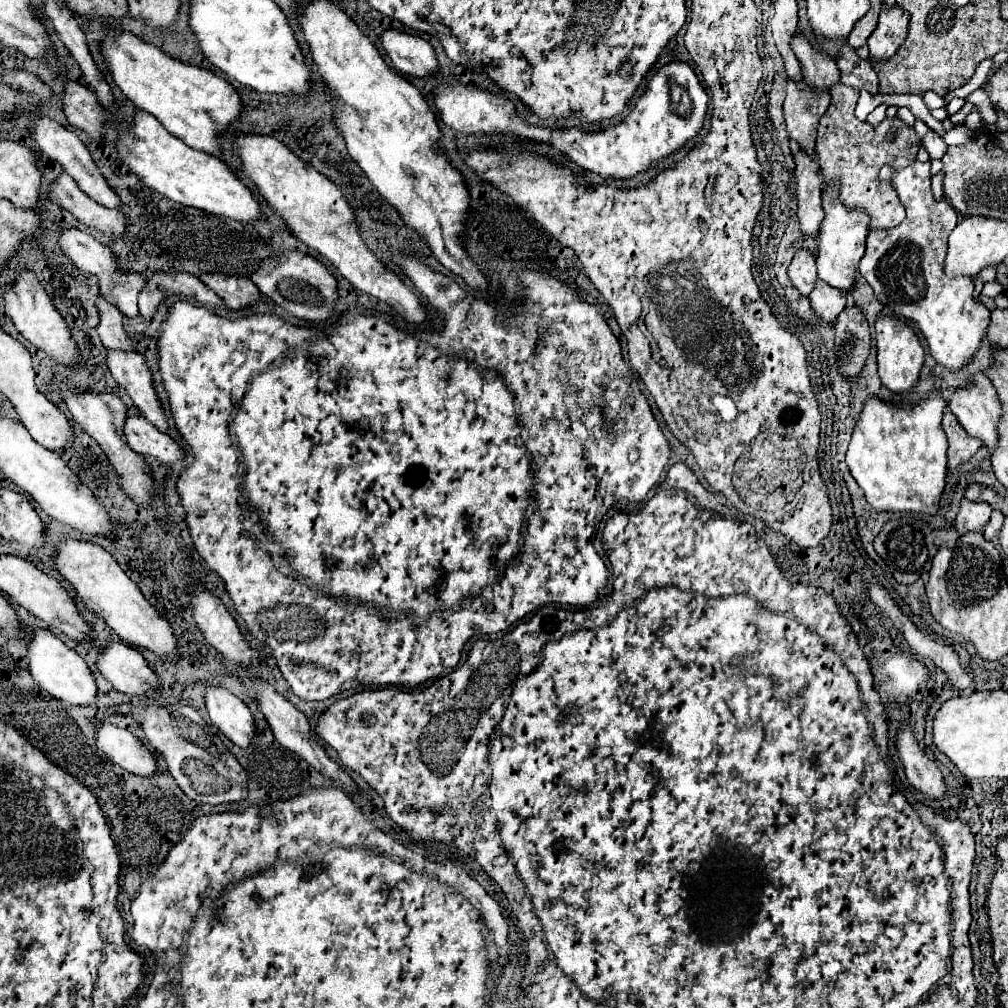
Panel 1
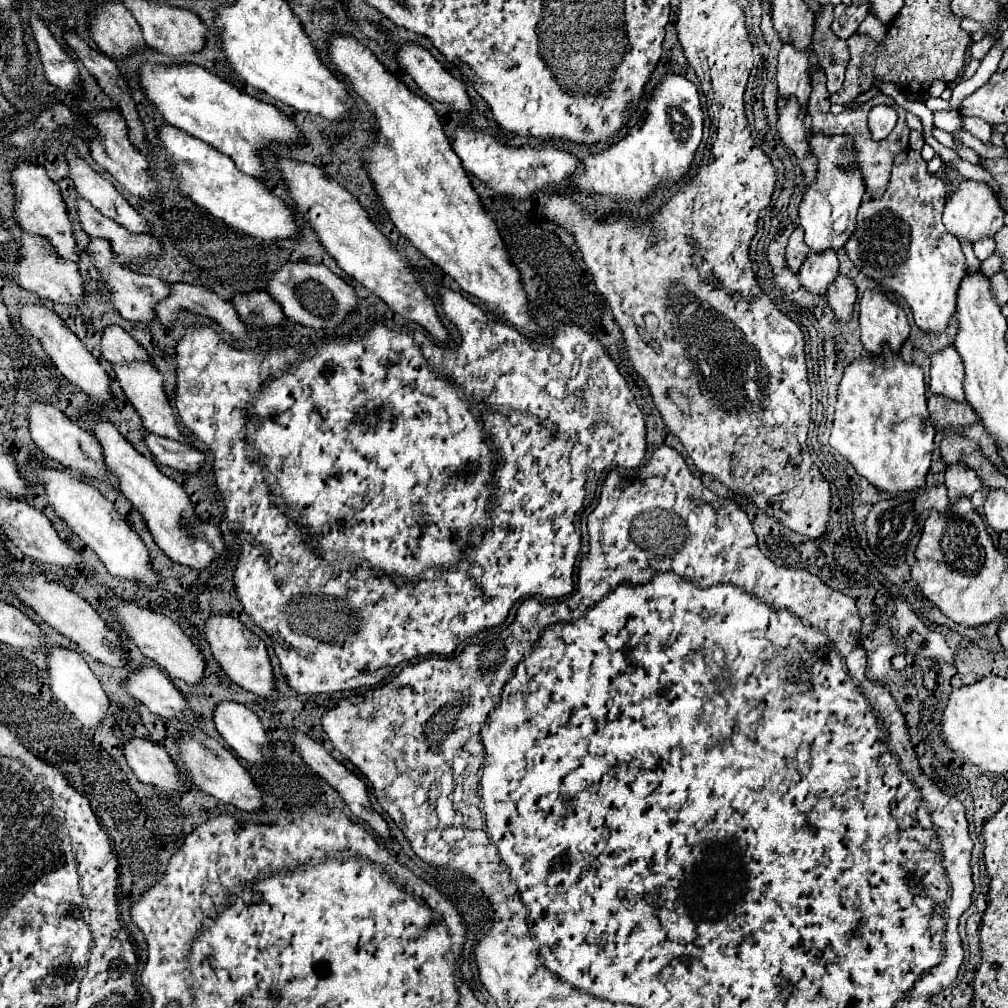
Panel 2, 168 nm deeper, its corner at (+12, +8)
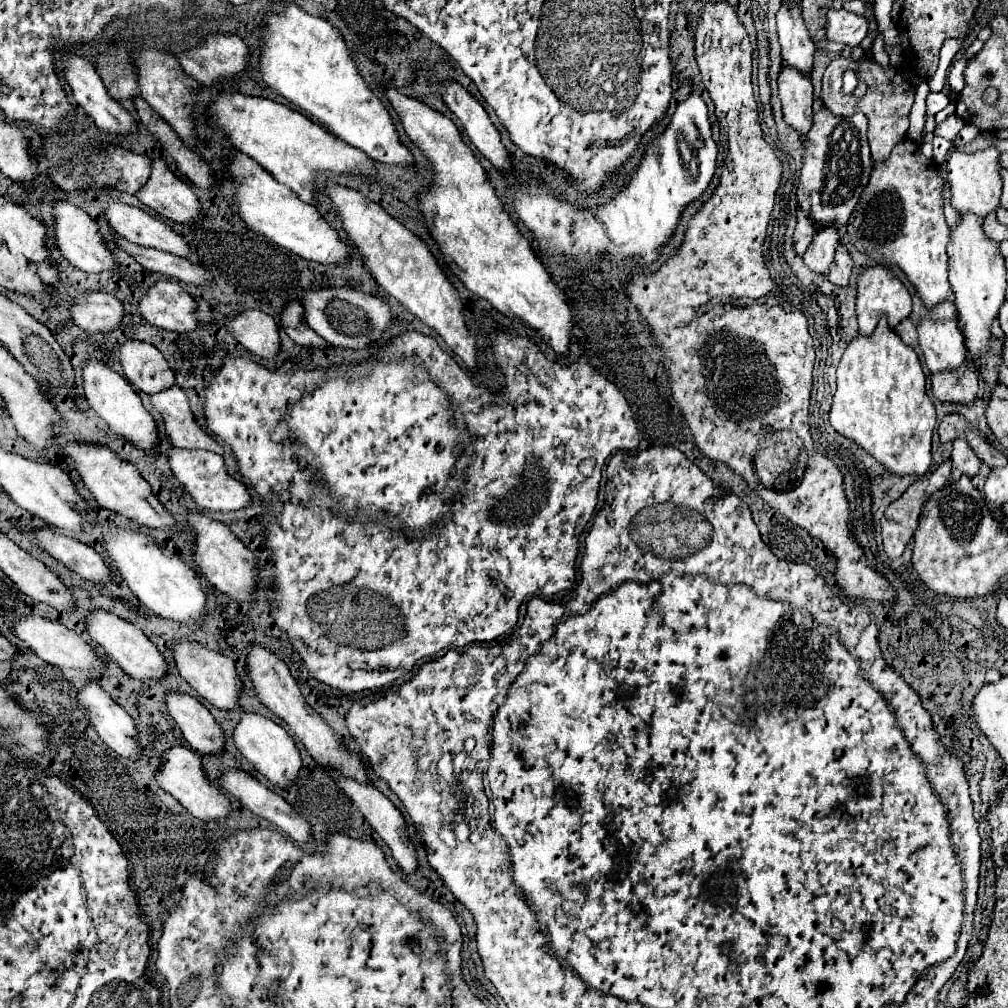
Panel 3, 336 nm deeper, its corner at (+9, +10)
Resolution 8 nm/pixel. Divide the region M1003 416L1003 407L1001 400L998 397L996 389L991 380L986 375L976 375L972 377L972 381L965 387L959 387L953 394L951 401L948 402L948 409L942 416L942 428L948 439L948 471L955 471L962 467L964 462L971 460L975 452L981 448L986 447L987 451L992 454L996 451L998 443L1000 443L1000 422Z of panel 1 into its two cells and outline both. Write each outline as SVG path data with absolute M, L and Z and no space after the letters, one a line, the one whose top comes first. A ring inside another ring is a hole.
M976 375L972 377L972 381L968 385L956 389L951 401L948 402L947 410L957 417L962 428L969 435L978 438L985 445L990 454L996 451L996 447L1000 443L1000 422L1003 416L1003 407L988 376Z
M951 411L942 416L942 428L948 439L948 471L955 471L962 467L964 462L971 460L975 452L984 446L978 438L974 438L962 428L957 417Z

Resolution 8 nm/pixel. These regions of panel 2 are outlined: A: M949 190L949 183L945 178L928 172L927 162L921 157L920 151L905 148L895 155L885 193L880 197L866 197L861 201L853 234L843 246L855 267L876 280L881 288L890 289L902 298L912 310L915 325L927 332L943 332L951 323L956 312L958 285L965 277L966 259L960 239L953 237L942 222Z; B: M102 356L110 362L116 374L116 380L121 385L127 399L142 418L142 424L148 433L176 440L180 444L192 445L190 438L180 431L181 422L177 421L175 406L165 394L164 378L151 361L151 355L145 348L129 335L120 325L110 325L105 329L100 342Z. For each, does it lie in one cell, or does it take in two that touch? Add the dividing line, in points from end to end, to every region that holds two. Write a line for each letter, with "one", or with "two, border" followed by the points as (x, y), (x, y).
A: one
B: two, border (150, 362), (132, 361), (129, 363), (111, 364)

